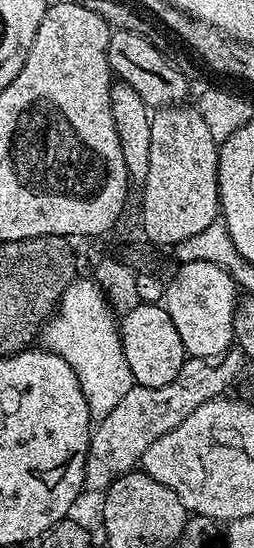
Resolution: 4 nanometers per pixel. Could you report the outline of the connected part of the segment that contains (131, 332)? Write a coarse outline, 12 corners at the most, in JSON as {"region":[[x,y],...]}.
{"region":[[161,303],[119,325],[138,387],[171,385],[187,358]]}

